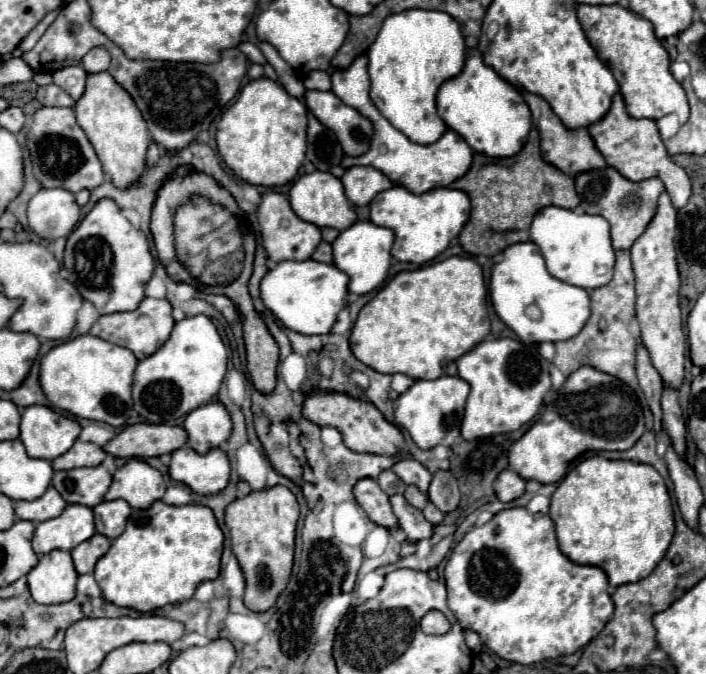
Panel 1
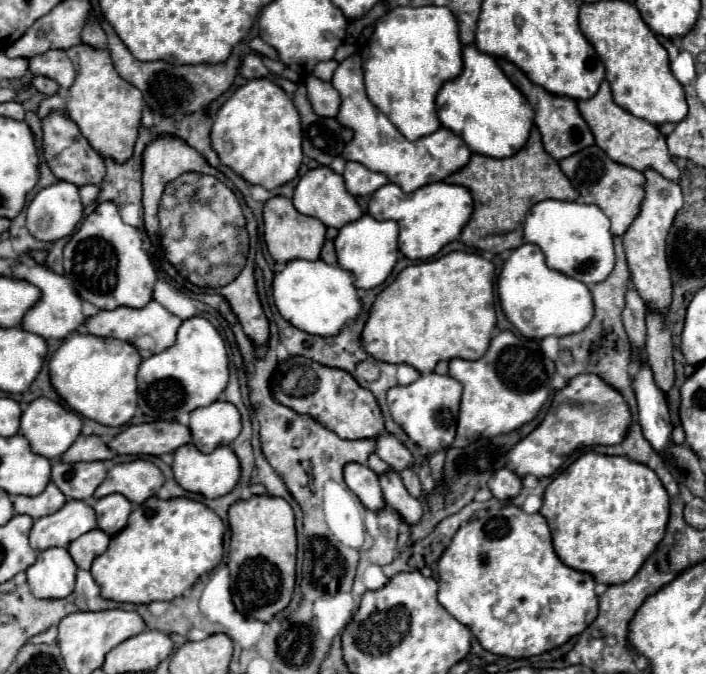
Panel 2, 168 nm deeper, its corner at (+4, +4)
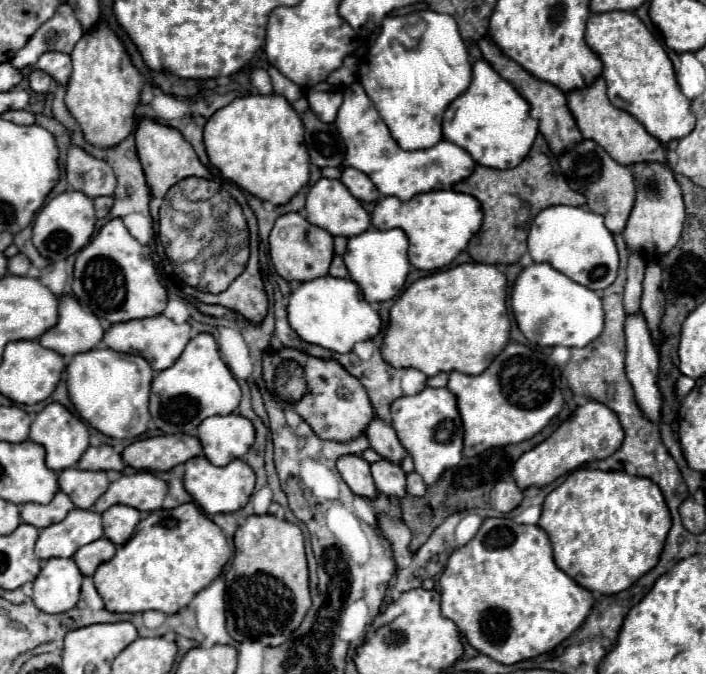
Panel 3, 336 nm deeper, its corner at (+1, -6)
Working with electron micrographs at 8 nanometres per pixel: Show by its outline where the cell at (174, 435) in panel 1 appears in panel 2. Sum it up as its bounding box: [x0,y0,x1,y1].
[108,421,190,455]

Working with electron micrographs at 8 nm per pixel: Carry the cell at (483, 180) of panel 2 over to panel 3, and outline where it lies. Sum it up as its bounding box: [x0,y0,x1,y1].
[453,153,585,265]

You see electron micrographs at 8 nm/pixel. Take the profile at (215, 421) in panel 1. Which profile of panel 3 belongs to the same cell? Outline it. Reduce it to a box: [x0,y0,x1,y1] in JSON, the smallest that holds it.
[199,413,255,465]

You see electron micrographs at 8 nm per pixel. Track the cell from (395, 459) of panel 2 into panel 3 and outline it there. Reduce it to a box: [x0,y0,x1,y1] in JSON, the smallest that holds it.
[365,415,405,463]

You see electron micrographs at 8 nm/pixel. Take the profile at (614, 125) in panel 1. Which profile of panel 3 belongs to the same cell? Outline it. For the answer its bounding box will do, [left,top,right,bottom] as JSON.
[565,77,665,165]

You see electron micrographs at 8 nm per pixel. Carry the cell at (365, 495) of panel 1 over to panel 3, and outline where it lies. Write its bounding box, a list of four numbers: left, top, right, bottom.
[337,455,377,499]

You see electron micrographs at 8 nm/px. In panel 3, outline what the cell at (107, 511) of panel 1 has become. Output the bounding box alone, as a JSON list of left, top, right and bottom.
[103,505,141,545]

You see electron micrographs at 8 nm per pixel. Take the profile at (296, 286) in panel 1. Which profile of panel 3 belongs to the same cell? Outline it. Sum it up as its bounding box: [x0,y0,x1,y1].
[287,275,381,353]

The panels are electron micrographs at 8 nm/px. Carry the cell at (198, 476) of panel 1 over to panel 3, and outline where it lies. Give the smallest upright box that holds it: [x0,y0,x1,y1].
[183,455,255,515]

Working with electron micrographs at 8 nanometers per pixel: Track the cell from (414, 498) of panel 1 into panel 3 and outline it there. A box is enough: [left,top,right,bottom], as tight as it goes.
[405,471,425,497]

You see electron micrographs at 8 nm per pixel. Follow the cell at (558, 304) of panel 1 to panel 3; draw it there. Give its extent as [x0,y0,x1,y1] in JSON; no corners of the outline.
[511,263,603,347]

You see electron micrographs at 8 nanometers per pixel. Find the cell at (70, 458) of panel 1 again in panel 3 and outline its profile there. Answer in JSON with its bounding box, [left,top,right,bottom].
[77,445,125,471]

